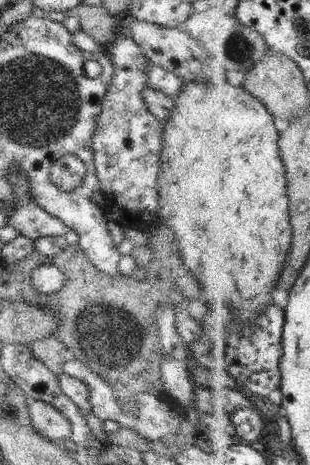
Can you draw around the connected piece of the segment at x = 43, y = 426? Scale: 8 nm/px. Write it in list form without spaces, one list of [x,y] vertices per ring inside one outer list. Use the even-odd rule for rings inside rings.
[[[41,400],[29,403],[30,418],[32,426],[38,434],[46,436],[54,444],[62,445],[68,438],[71,438],[71,424],[62,412],[58,412],[52,404],[46,404]]]

